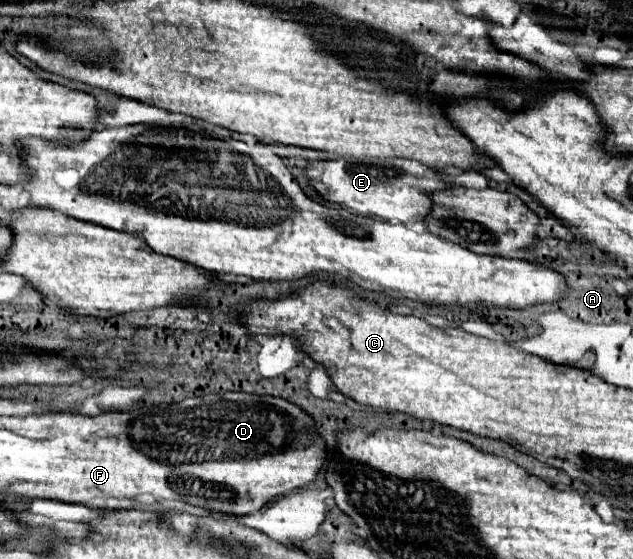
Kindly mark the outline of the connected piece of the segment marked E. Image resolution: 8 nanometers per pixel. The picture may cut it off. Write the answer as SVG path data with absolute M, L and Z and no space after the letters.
M338 157L310 165L310 185L324 197L324 201L352 209L360 215L376 215L380 219L396 219L404 225L420 223L430 217L434 205L432 195L438 189L454 189L452 181L444 179L442 171L424 167L412 159L370 159L370 157Z

